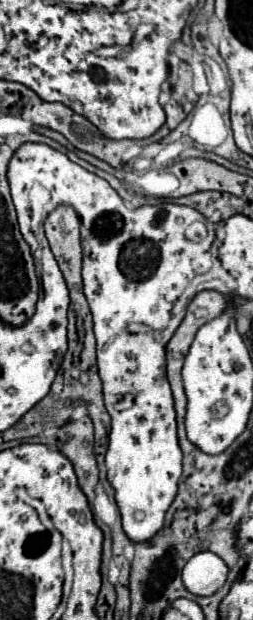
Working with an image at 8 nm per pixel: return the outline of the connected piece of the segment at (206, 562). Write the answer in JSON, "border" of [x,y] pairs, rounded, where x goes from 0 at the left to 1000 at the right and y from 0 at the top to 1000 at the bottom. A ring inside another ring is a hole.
{"border":[[[834,889],[763,895],[723,918],[723,940],[763,960],[842,960],[897,934],[905,915]]]}

